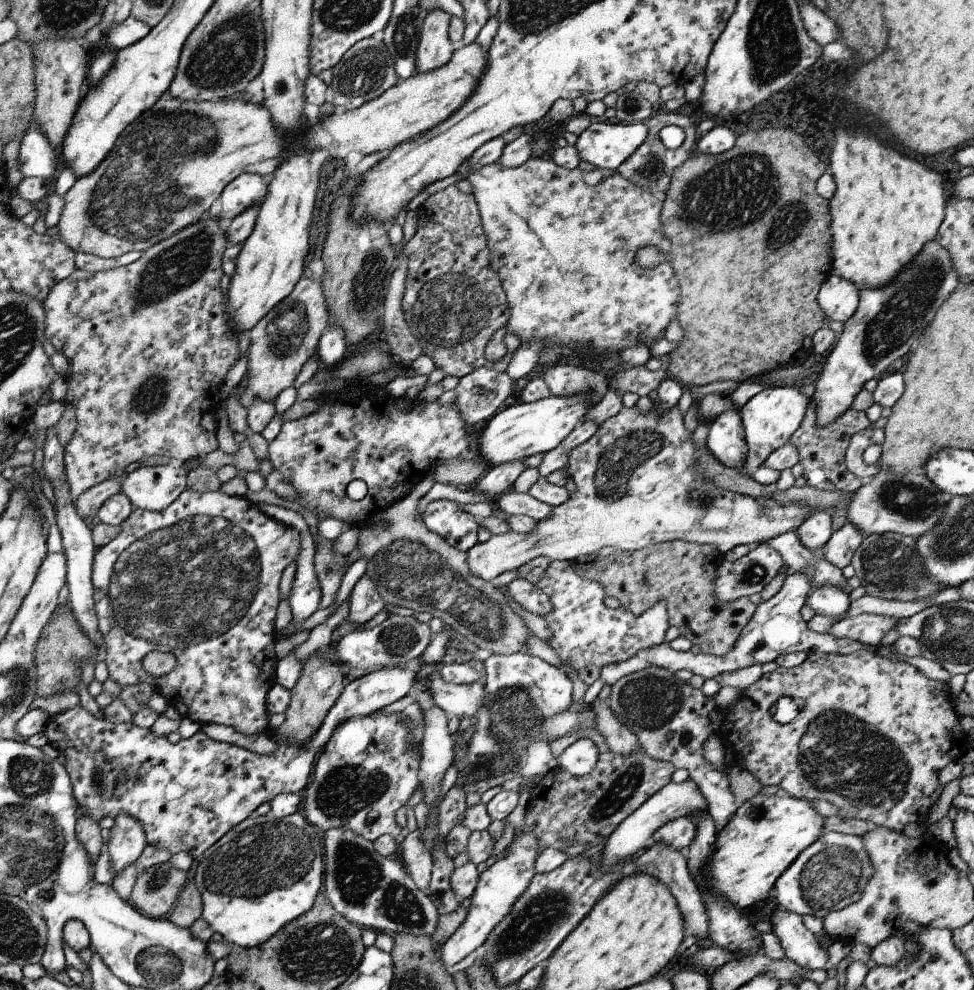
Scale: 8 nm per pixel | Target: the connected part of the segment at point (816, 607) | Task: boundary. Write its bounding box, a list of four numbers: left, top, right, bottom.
[805,586,850,620]

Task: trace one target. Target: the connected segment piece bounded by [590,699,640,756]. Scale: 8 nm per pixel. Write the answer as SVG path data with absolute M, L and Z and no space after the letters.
M596 699L590 708L596 712L596 730L606 740L610 752L630 756L640 750L638 738L614 716L607 700Z

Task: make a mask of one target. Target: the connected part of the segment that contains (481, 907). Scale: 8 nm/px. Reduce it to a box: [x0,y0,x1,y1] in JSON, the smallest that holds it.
[440,791,538,966]

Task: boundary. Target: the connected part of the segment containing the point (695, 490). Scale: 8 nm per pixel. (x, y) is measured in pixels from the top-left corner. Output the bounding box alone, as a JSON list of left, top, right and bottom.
[466,404,817,581]

